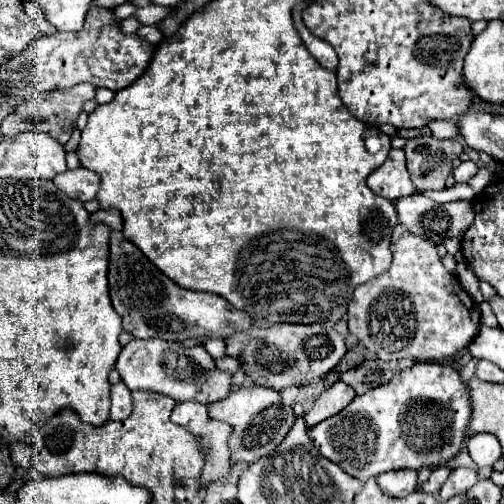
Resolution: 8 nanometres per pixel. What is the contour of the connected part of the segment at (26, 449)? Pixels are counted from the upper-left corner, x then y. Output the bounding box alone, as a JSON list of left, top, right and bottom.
[12,444,32,470]

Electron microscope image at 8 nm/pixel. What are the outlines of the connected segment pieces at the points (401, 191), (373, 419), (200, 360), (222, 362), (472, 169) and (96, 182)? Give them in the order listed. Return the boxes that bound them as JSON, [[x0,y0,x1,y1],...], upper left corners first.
[[366,148,416,202],[308,362,472,482],[116,340,230,404],[215,356,242,374],[452,160,478,184],[54,168,100,202]]

